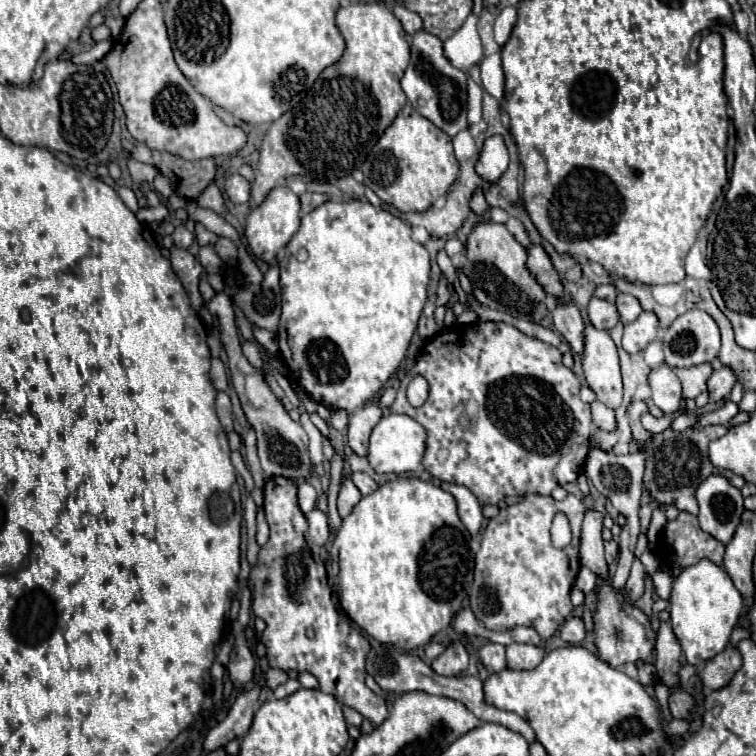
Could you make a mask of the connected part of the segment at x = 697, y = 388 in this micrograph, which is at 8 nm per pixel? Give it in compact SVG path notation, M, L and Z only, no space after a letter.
M701 363L697 367L689 367L689 369L675 369L677 377L681 379L683 385L683 395L693 395L693 399L703 393L707 389L707 379L713 373L711 363Z

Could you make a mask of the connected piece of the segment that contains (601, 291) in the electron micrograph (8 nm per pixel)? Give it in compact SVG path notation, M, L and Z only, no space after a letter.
M599 285L599 287L595 289L595 297L605 299L605 301L609 301L609 303L615 303L617 293L619 293L619 291L617 291L615 285Z

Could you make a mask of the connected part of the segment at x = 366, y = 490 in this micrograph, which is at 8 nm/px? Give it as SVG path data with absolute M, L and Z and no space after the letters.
M353 473L351 481L361 491L361 495L369 495L369 493L373 493L377 489L377 483L367 473Z

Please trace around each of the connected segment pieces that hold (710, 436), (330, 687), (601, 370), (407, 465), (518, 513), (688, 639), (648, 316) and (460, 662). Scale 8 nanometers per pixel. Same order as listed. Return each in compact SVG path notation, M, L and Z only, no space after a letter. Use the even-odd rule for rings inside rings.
M631 401L629 409L627 409L633 439L639 443L639 447L645 453L643 483L659 505L675 505L679 511L689 511L689 513L697 515L697 499L693 497L693 491L711 473L717 473L717 469L709 461L707 447L713 439L725 435L725 427L729 427L729 425L707 425L703 429L689 427L685 431L673 431L669 427L661 433L649 433L647 429L643 429L643 425L639 421L639 415L647 413L647 411L649 409L647 409L645 401Z
M271 477L265 481L263 495L265 495L265 517L269 523L269 541L259 551L257 567L251 569L251 583L253 583L253 613L261 617L267 625L261 635L261 643L267 649L269 665L279 667L283 671L297 669L297 671L313 673L319 679L323 693L333 693L333 697L341 705L357 709L365 719L371 721L373 727L381 725L387 717L385 699L375 695L365 685L365 657L369 653L369 641L349 623L345 623L335 609L325 565L322 561L311 557L311 551L305 543L308 522L297 505L297 485L285 477ZM307 627L315 631L313 639L307 637Z
M585 325L585 351L581 353L581 367L585 373L585 381L595 391L597 399L607 407L617 409L623 399L623 383L621 383L617 347L607 331L599 331L593 325Z
M387 415L383 417L377 427L371 433L369 439L369 463L377 473L411 473L415 471L421 461L423 461L423 453L425 453L425 427L421 427L415 419L407 417L407 415Z
M523 495L521 503L509 505L499 511L497 517L489 519L487 529L483 533L481 549L475 555L475 583L477 587L471 587L469 601L473 603L473 613L481 623L485 623L491 631L509 631L517 625L533 627L543 641L547 641L559 625L573 613L573 605L569 599L573 581L579 573L579 531L585 515L585 505L575 495L567 495L563 501L555 501L549 495ZM557 511L563 511L571 523L573 541L571 545L563 549L555 549L549 537L551 521Z
M701 559L679 573L679 577L673 581L669 603L673 633L691 665L701 665L727 647L731 631L743 609L743 597L735 589L725 569L709 559Z
M643 311L637 321L625 325L623 333L623 349L627 353L637 353L647 347L659 333L659 319L651 311Z
M451 643L445 653L441 653L435 661L433 661L433 671L443 675L443 677L455 677L461 675L469 665L469 655L465 651L463 643Z

